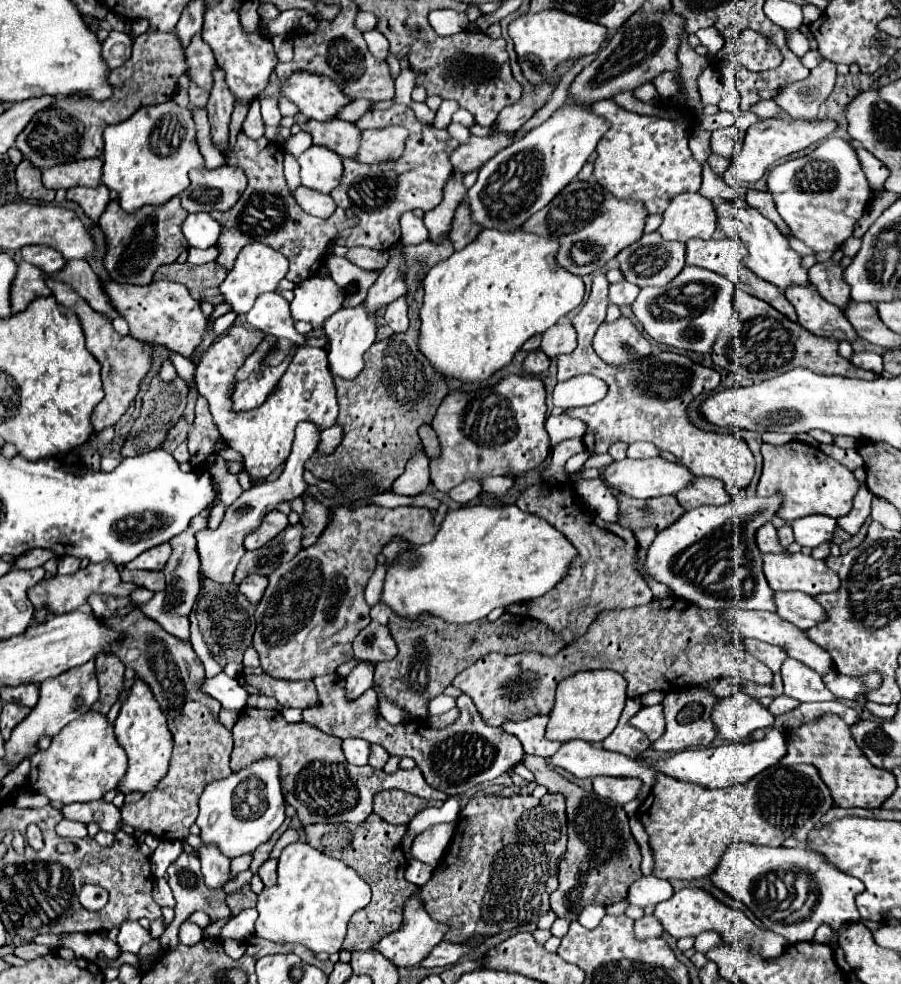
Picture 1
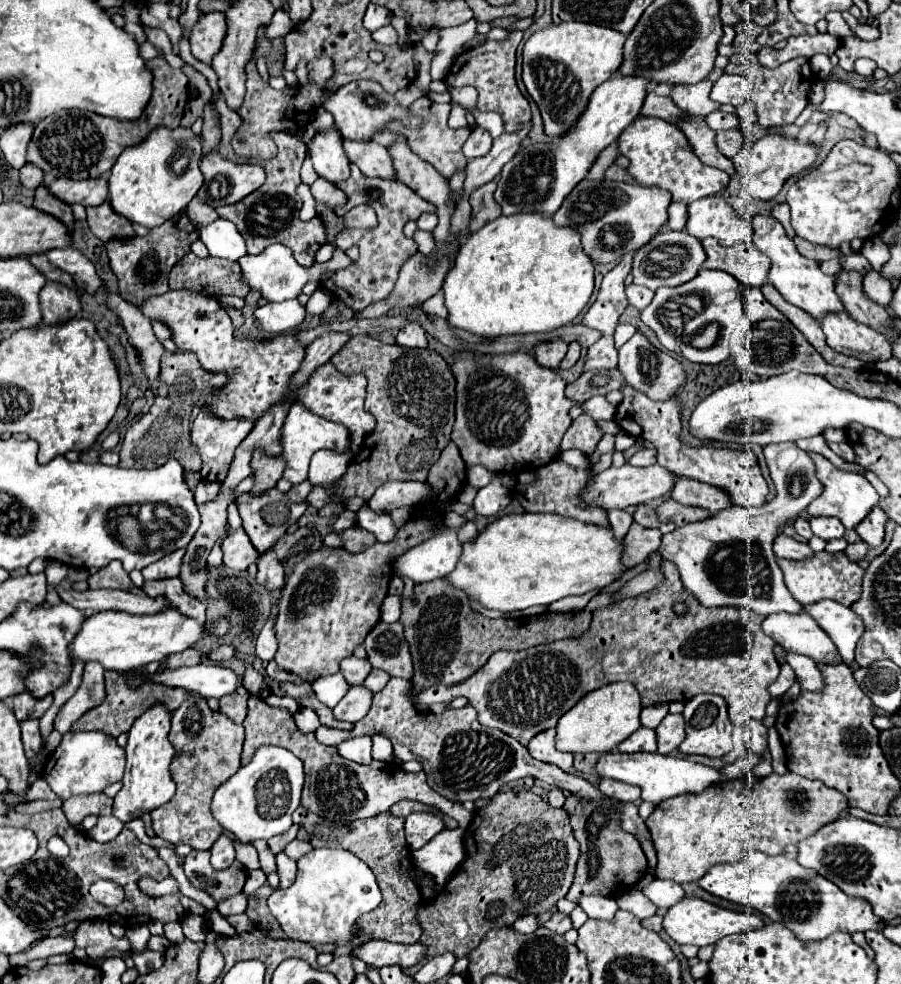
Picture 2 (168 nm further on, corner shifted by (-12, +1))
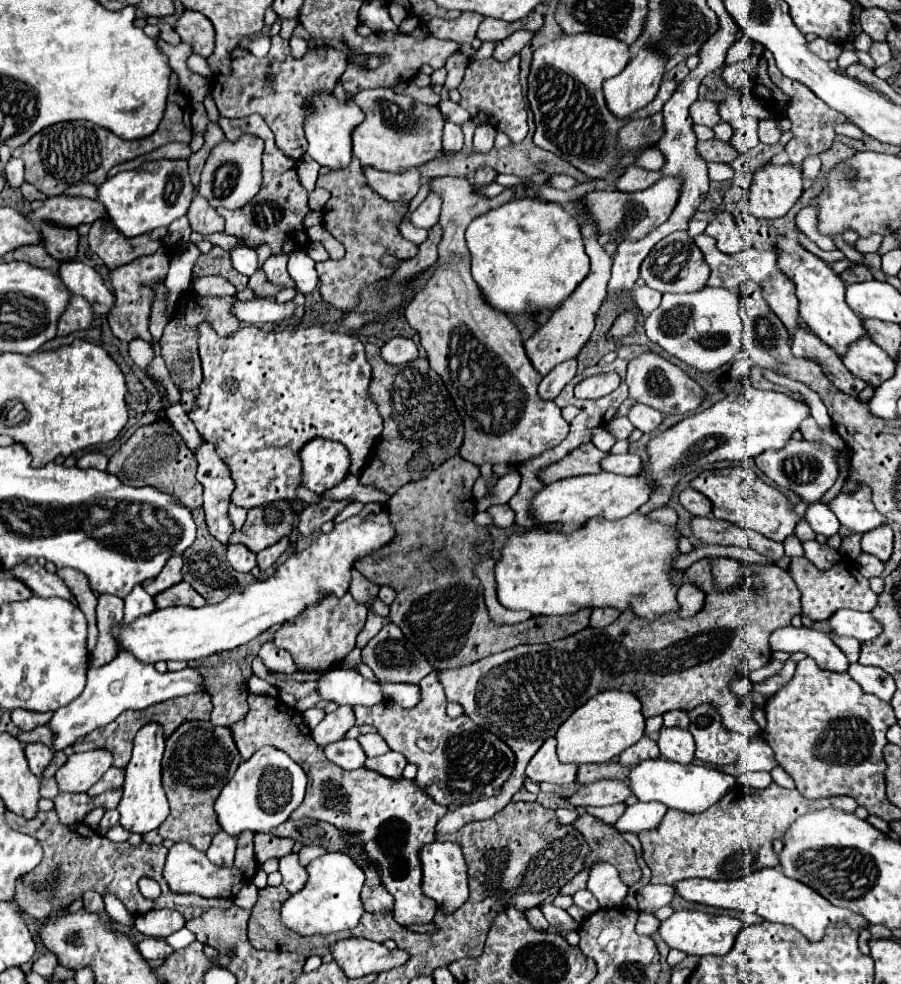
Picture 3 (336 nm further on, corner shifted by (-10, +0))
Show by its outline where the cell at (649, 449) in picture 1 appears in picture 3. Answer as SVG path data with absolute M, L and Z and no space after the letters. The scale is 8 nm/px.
M625 453L625 455L607 455L601 463L603 471L619 473L619 475L639 475L643 469L643 461L639 455Z

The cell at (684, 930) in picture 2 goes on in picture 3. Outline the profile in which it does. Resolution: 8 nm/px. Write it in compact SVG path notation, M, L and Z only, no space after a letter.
M683 909L683 911L675 911L669 919L661 921L659 933L671 949L679 949L679 951L685 951L687 955L703 957L703 955L725 955L727 951L731 951L741 929L743 929L743 921L737 917L707 915L703 911Z

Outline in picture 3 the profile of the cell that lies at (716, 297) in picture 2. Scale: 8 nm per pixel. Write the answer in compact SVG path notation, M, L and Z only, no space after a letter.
M703 287L695 293L665 293L661 305L645 319L647 337L669 355L697 371L715 371L729 363L739 351L743 321L739 315L739 293L725 287Z

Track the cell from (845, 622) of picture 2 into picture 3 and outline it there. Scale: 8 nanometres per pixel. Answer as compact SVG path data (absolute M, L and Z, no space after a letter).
M839 609L827 619L827 625L837 637L855 637L857 641L869 641L881 633L881 625L871 617L871 613L859 613L851 609Z

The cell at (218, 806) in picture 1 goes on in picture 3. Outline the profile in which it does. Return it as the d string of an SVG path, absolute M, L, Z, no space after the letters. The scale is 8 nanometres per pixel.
M263 747L253 753L251 759L243 761L231 781L223 787L223 793L215 801L215 813L219 819L219 825L223 827L225 833L237 837L243 831L261 831L261 833L271 833L275 831L281 823L289 819L289 815L303 803L305 797L305 787L307 787L307 777L301 765L297 765L287 753L283 753L277 747Z

